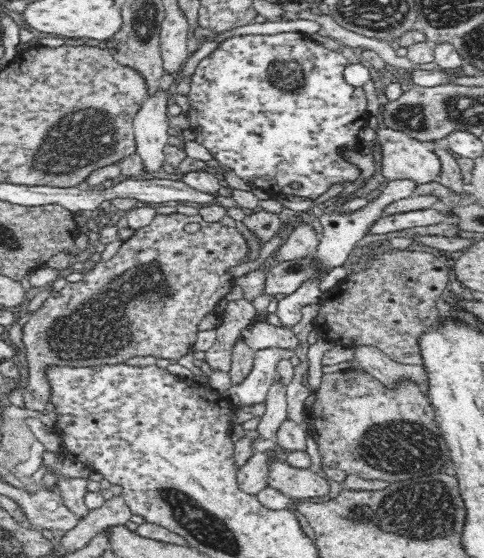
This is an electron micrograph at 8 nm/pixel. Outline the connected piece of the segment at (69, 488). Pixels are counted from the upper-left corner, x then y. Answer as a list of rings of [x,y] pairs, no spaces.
[[[56,463],[48,467],[48,472],[52,472],[57,478],[60,495],[64,504],[72,513],[84,518],[90,513],[90,508],[85,504],[84,496],[88,489],[88,478],[64,478],[60,475],[60,464]]]

